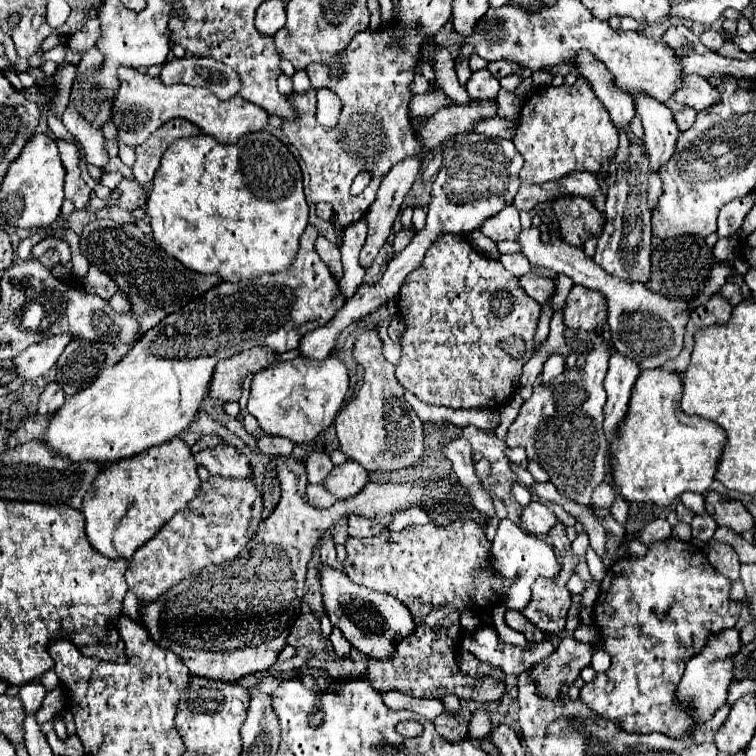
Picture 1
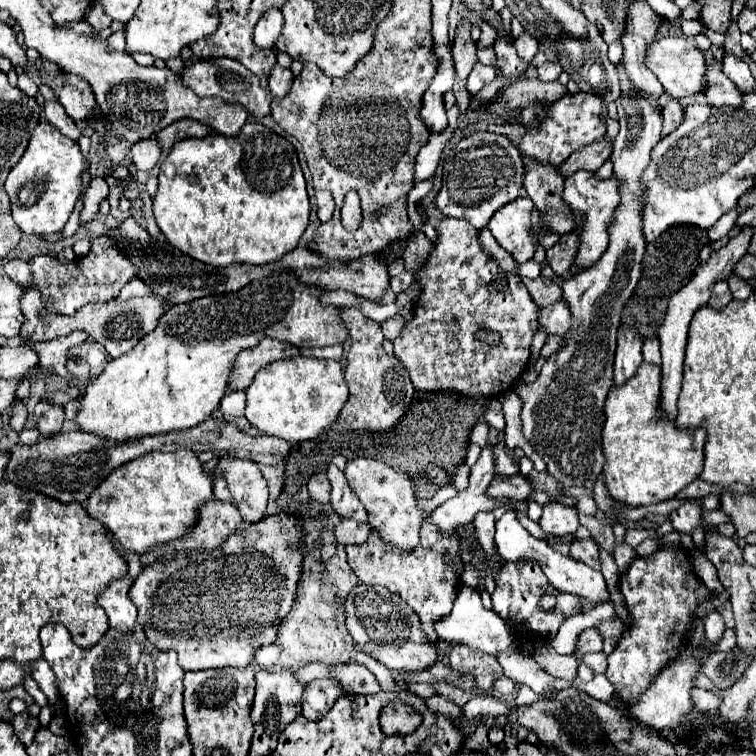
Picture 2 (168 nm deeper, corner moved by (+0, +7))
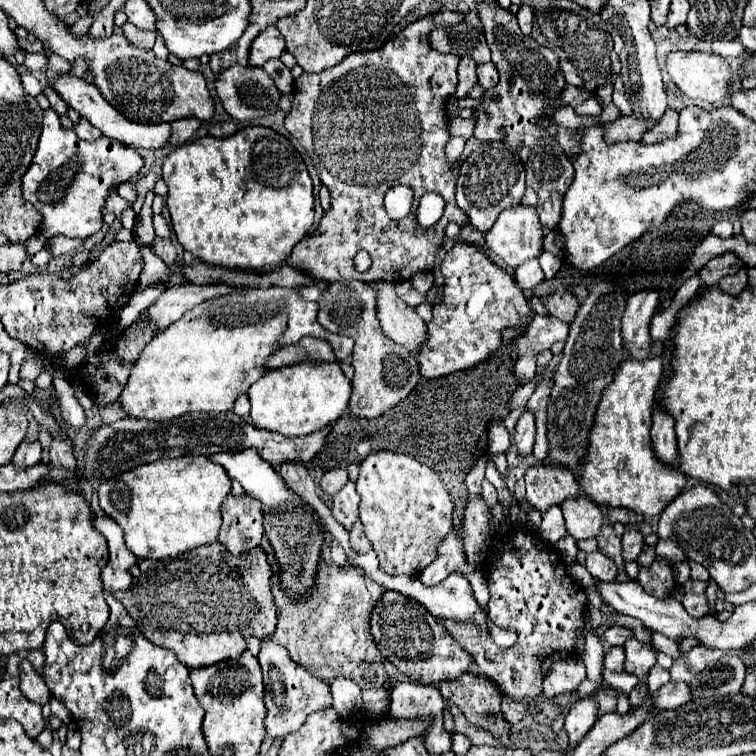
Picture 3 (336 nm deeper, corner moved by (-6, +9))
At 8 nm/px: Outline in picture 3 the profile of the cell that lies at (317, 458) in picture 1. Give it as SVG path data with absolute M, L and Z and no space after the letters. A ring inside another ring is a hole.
M347 482L335 496L333 496L333 516L339 524L343 524L347 530L359 520L359 502L361 496L355 490L355 482Z

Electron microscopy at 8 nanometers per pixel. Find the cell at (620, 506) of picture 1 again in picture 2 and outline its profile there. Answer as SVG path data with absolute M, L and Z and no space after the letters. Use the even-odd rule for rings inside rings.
M619 522L615 524L613 534L615 534L615 550L613 550L613 558L615 558L617 566L619 566L619 570L625 572L625 570L629 568L629 562L633 562L633 558L637 558L637 552L635 552L631 546L627 546L627 544L623 542L625 528L623 528Z

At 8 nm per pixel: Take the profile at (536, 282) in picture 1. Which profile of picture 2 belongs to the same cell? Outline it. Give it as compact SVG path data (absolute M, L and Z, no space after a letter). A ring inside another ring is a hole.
M539 276L539 278L523 278L523 284L529 292L529 296L533 298L533 302L541 308L541 306L549 306L553 302L561 300L561 286L555 284L553 280Z

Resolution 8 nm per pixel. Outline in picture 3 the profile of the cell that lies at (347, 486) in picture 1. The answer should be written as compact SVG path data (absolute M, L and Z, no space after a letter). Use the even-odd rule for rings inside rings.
M373 452L359 464L357 492L361 494L359 518L365 526L365 534L373 544L373 550L381 562L381 568L387 574L415 574L415 570L423 570L435 560L435 548L443 542L451 528L451 512L453 498L447 492L445 484L439 480L439 474L417 462L407 454L393 452Z

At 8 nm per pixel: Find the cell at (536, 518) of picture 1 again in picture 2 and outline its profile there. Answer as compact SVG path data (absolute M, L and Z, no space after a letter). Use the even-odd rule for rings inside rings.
M549 502L543 506L543 516L539 520L539 526L553 536L567 536L567 534L575 534L575 530L579 528L579 516L575 508L557 504L557 502Z

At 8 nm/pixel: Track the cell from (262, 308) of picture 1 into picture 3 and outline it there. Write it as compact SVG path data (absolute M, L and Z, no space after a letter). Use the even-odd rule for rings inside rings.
M281 286L251 288L243 294L237 292L225 294L207 300L203 304L197 304L191 312L183 314L183 318L179 318L175 324L171 324L163 332L157 332L153 340L145 346L145 350L131 368L129 382L123 386L123 392L119 394L117 400L117 404L121 404L119 410L125 412L129 418L145 418L153 422L173 420L189 412L227 412L233 408L235 398L247 394L249 386L265 374L267 356L281 346L299 342L303 336L315 336L327 340L333 346L337 360L345 360L353 350L353 340L327 332L317 322L317 310L319 310L317 302L303 300L297 288L281 288Z

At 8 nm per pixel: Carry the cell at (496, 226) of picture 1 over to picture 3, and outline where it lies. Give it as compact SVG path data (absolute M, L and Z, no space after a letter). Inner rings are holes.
M523 204L505 208L487 232L485 242L511 268L537 258L543 252L543 226L537 210Z

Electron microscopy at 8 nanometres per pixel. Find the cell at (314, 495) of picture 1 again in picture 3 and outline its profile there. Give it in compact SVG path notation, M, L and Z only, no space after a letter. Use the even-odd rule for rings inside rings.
M335 468L321 478L321 490L329 496L335 496L335 492L339 492L339 488L345 482L347 482L347 468Z

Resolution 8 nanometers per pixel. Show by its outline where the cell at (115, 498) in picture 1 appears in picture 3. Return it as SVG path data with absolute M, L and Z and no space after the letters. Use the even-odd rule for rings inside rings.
M179 456L169 462L143 464L137 470L129 470L121 476L121 482L105 482L99 488L99 504L125 532L125 544L137 558L175 558L191 548L211 544L217 540L221 526L221 502L231 492L231 478L225 468L213 464L207 456Z

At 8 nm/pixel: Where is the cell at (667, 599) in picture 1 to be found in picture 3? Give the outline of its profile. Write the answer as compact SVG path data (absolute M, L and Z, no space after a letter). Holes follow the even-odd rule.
M657 558L657 560L653 560L651 566L641 566L639 568L637 582L643 586L645 592L649 592L657 598L667 598L675 588L673 568L667 560Z

